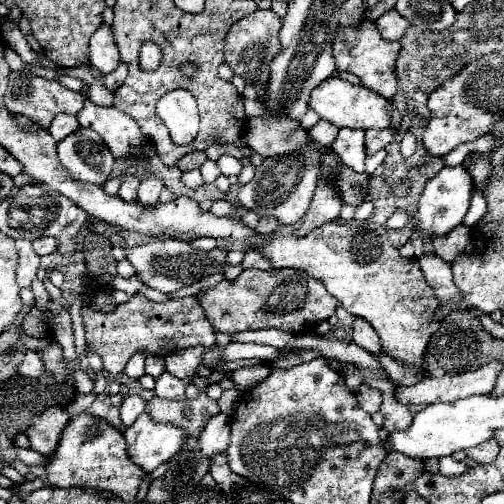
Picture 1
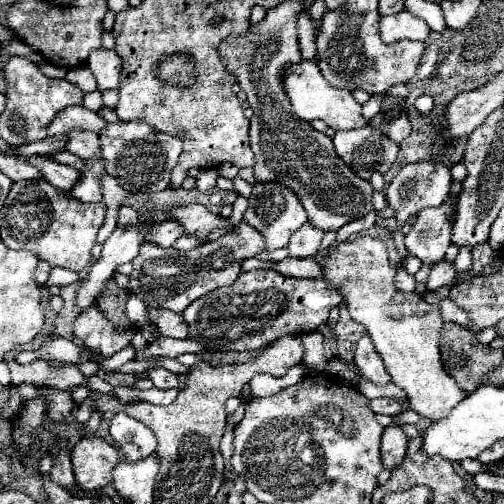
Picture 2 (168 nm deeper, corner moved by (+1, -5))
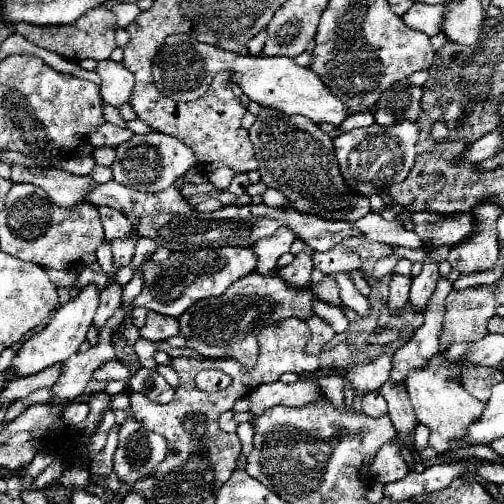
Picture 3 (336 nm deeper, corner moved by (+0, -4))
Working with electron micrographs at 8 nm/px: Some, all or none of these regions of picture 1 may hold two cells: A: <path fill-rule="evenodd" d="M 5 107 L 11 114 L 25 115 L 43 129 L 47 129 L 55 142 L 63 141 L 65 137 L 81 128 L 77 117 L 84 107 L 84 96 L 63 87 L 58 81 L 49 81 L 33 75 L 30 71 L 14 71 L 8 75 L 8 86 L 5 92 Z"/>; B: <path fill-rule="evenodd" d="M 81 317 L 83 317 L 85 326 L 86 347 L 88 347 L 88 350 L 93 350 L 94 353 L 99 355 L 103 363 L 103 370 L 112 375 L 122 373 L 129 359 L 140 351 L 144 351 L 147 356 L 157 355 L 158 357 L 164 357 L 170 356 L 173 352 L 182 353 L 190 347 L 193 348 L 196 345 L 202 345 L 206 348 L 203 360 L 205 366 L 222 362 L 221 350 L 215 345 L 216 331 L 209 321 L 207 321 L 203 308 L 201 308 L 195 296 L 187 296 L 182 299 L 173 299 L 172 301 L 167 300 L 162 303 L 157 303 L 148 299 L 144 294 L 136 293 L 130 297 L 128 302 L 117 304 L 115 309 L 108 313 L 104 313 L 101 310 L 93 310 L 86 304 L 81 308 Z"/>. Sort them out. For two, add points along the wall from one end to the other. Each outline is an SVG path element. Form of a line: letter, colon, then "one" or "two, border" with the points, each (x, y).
A: two, border (75, 115), (60, 112), (52, 120), (48, 130)
B: one

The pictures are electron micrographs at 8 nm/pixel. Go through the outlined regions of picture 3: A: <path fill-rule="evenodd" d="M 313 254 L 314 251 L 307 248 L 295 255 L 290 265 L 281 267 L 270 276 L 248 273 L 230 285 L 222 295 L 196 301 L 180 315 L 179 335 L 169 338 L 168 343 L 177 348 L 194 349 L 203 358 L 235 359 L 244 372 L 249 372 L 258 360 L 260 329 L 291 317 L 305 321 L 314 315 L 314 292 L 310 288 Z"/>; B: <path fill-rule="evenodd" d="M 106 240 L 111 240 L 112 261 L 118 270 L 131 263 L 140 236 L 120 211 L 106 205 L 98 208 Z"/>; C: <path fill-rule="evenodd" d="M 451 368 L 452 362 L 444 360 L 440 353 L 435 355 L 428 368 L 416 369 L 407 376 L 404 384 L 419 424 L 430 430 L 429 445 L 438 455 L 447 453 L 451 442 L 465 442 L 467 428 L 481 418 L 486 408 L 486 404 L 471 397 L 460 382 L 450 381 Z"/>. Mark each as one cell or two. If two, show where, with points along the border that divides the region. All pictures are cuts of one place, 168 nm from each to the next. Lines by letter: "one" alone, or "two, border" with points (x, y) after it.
A: two, border (276, 272), (283, 281), (296, 290), (309, 288)
B: two, border (133, 229), (131, 234), (125, 239), (113, 238), (111, 240)
C: one

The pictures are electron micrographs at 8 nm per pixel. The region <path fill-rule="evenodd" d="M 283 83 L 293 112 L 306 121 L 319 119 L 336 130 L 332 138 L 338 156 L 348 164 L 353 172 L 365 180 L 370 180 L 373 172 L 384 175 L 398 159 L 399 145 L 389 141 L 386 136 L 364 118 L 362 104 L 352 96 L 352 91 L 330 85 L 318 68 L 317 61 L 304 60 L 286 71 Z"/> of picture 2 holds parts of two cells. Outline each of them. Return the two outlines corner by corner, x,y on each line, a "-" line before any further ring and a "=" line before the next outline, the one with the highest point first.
304,60
288,69
283,76
283,83
294,115
298,118
306,121
322,120
336,131
362,129
370,125
370,121
362,114
363,105
354,99
352,91
330,85
320,72
316,60
=
370,125
362,129
336,131
332,142
338,156
365,180
370,180
376,171
384,175
398,159
399,145

